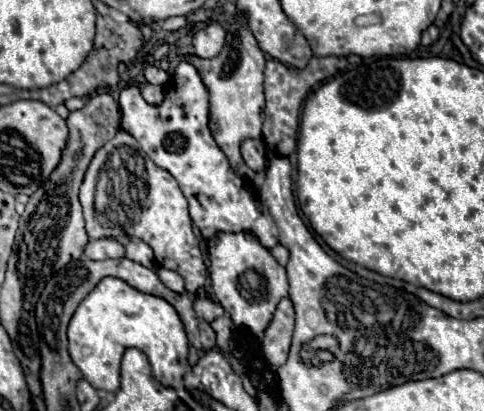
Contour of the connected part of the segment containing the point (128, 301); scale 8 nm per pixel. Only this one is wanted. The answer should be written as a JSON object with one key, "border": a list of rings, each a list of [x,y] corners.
{"border":[[[111,276],[101,280],[97,288],[93,288],[93,292],[79,304],[69,322],[67,334],[69,354],[75,366],[97,390],[117,392],[121,356],[131,346],[149,356],[153,378],[163,386],[179,388],[183,384],[183,374],[189,368],[187,336],[175,308],[163,298],[137,292],[123,280]]]}

